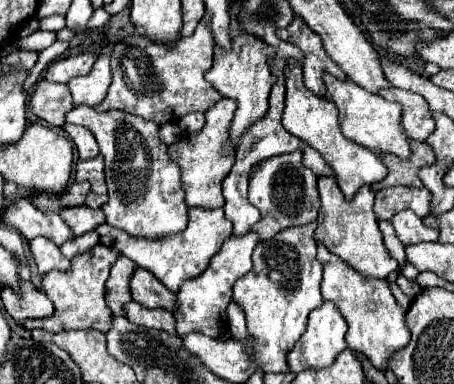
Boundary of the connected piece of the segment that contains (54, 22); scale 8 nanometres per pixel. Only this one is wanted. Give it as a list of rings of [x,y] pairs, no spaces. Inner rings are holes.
[[[49,16],[45,20],[39,20],[39,30],[57,32],[61,28],[65,28],[65,16]]]

